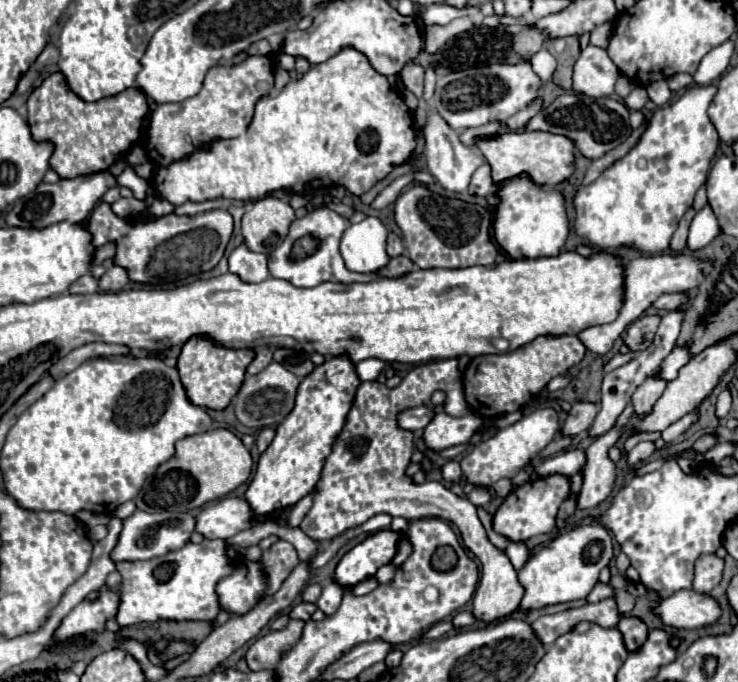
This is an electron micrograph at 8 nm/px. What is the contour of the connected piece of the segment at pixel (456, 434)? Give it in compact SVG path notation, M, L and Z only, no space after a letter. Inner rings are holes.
M436 411L434 419L424 427L422 439L426 449L440 453L448 447L468 443L480 425L482 425L482 419L478 415L452 417L444 411Z

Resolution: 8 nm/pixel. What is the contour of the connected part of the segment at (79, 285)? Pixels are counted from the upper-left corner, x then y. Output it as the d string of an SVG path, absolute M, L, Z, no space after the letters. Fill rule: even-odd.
M86 273L86 275L82 275L78 281L74 281L74 285L70 285L68 291L70 291L70 293L78 293L78 295L96 293L96 291L98 291L98 279L94 279L90 273Z

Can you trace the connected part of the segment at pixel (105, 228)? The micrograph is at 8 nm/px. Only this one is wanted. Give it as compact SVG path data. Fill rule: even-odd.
M98 203L88 217L88 229L92 245L102 247L106 243L116 245L114 265L126 269L128 279L140 285L168 285L194 277L204 271L212 271L224 255L228 239L232 235L232 215L226 209L212 209L198 215L166 215L154 221L142 221L138 217L118 217L110 203Z

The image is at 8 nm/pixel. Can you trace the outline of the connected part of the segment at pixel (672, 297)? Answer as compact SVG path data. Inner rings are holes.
M670 293L670 295L662 295L654 301L656 309L664 309L664 311L676 311L682 309L690 303L690 297L686 293Z

